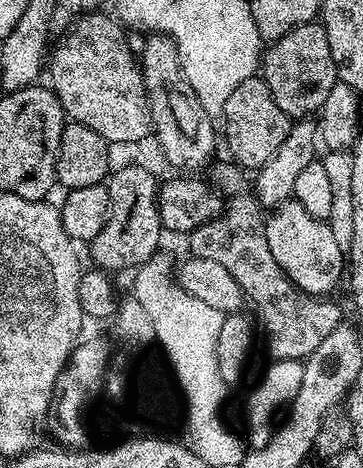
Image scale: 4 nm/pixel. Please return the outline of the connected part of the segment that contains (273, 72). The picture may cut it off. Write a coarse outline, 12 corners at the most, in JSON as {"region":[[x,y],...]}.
{"region":[[303,22],[262,54],[289,118],[315,115],[338,81],[330,40]]}

